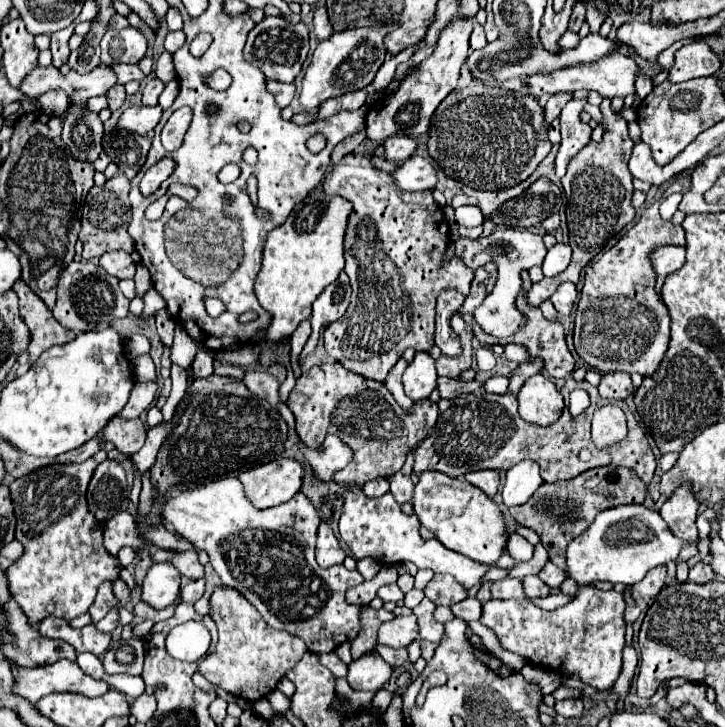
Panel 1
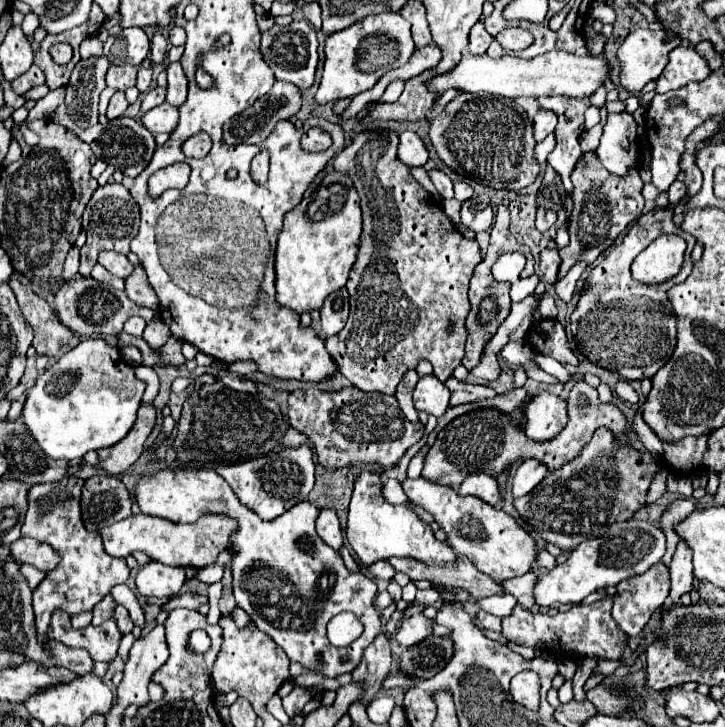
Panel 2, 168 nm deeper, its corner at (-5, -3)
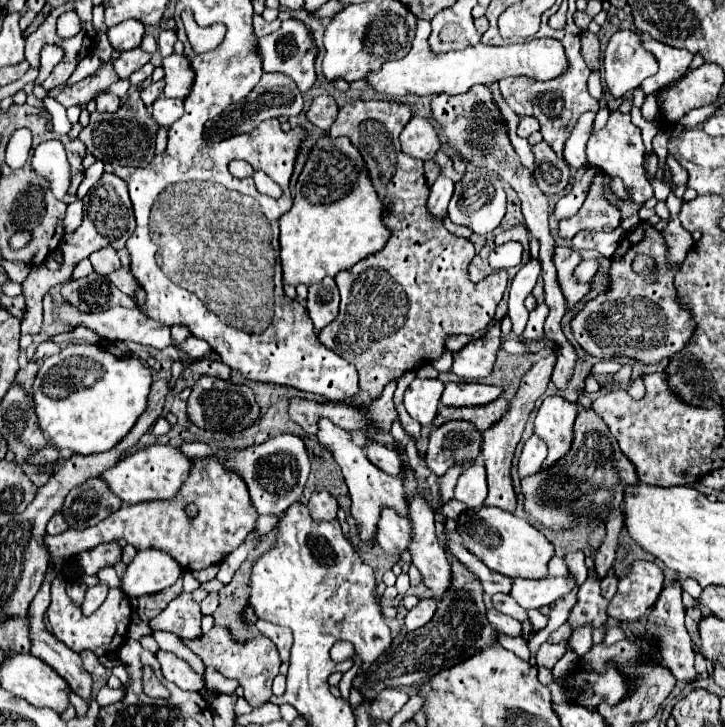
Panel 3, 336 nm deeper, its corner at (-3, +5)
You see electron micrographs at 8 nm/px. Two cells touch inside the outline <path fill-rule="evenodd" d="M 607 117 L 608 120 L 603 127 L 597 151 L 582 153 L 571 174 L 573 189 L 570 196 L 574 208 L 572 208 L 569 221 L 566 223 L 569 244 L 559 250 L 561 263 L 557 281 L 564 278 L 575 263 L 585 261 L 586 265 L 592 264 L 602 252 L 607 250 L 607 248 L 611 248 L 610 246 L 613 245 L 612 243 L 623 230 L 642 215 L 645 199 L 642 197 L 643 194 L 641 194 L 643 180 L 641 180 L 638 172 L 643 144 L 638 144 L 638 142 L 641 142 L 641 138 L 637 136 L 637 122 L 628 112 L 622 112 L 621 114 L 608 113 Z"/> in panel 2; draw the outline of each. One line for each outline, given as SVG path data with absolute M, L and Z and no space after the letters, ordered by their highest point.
M628 112L608 113L597 155L611 174L623 178L631 168L640 167L643 144L637 136L637 122Z
M597 151L582 153L571 174L573 189L570 196L574 208L566 223L569 244L559 250L561 263L557 281L564 278L575 263L585 261L586 265L592 264L602 252L611 248L623 230L642 215L645 199L641 194L643 180L638 172L639 168L631 168L621 178L604 168Z

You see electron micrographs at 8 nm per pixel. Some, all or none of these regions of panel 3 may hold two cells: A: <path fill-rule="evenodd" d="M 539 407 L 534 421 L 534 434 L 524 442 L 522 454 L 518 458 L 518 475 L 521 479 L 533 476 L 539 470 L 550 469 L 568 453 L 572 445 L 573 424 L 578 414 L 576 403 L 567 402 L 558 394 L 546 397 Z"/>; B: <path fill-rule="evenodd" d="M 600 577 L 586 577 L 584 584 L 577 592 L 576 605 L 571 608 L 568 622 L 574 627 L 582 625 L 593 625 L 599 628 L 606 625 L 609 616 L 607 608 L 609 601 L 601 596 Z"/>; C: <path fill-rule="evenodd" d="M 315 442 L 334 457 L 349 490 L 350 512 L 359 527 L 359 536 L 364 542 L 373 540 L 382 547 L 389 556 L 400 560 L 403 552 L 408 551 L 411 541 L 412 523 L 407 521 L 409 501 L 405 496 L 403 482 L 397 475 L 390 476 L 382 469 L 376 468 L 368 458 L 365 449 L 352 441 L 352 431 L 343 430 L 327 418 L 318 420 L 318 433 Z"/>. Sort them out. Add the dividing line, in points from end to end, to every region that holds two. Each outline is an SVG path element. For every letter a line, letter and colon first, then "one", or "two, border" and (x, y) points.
A: two, border (533, 434), (539, 435), (546, 444), (546, 456), (540, 469)
B: one
C: two, border (406, 517), (385, 506), (380, 511), (374, 539)

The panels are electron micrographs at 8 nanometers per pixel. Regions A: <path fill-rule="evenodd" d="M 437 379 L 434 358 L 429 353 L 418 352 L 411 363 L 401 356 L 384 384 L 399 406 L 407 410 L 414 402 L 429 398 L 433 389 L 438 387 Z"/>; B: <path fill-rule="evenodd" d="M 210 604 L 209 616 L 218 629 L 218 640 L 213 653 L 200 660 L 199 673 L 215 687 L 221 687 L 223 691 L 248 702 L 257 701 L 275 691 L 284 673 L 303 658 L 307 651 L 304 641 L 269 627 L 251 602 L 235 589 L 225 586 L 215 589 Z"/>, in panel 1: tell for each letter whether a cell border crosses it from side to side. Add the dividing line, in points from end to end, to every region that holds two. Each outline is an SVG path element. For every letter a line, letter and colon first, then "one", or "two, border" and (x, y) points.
A: two, border (408, 363), (403, 371), (401, 380), (403, 391), (413, 402)
B: one

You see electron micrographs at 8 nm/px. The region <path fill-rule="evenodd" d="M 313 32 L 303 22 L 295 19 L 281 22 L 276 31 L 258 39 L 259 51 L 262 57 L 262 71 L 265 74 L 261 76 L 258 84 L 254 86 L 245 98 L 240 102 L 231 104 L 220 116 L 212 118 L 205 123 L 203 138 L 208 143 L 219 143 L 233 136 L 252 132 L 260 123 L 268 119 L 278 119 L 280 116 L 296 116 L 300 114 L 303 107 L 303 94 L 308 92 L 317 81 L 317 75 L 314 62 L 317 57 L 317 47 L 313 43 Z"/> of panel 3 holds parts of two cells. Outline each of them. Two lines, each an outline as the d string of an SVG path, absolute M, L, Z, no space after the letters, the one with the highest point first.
M295 19L281 22L276 31L258 39L264 73L281 73L292 78L301 93L308 92L317 81L314 62L317 47L313 43L313 32L303 22Z
M265 73L248 96L242 98L240 102L231 104L220 116L205 123L203 138L208 143L219 143L233 136L252 132L265 120L278 119L280 116L296 116L296 114L300 114L303 107L302 95L294 80L286 74Z

